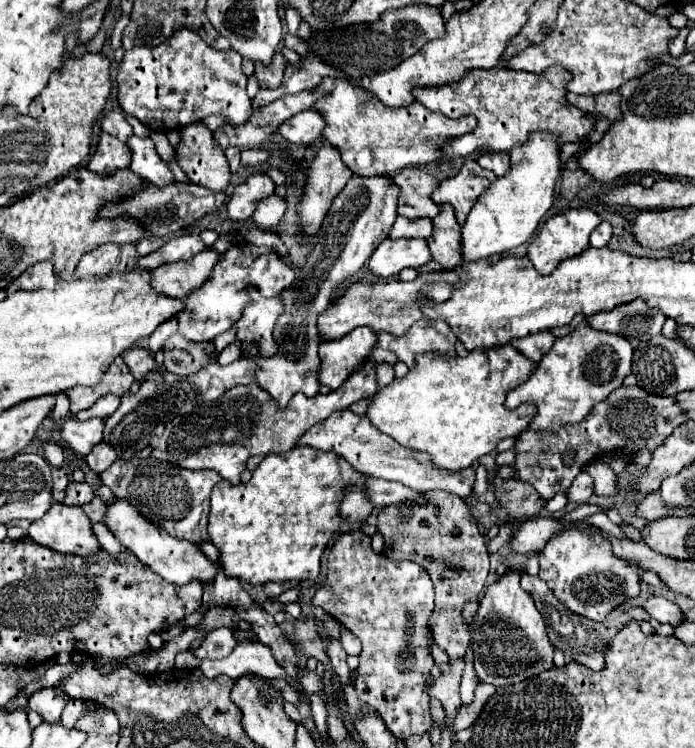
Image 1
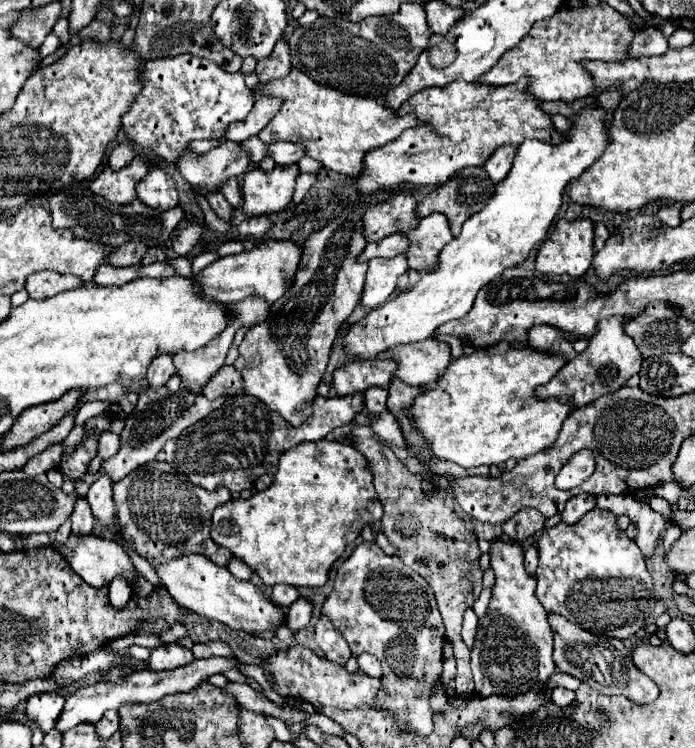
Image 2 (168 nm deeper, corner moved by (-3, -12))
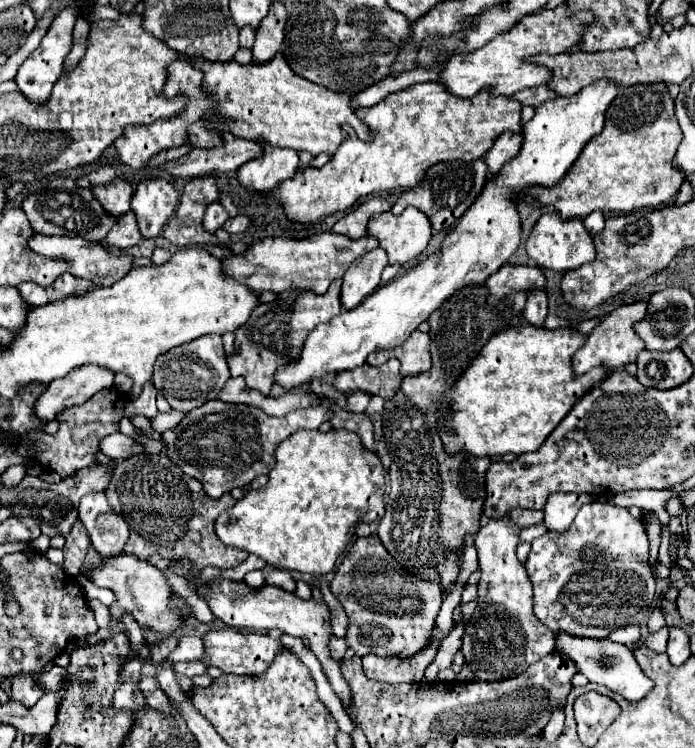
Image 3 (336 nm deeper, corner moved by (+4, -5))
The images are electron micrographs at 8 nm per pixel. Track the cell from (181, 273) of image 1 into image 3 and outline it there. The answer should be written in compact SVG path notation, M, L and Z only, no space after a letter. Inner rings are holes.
M330 231L316 233L308 239L268 237L252 243L248 251L242 255L230 255L228 259L222 261L222 265L226 273L230 273L236 281L244 283L256 293L262 293L262 291L282 293L286 289L304 289L304 291L314 291L322 295L334 279L340 279L344 275L344 271L350 267L350 263L356 257L376 247L378 247L376 237L366 235L362 239L352 241L344 235L334 235Z

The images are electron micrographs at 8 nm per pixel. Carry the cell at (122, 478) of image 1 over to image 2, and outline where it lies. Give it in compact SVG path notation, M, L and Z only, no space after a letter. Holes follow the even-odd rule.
M161 464L141 466L113 484L113 502L123 538L131 542L139 554L155 564L187 554L203 554L215 564L227 566L233 554L211 540L209 524L215 506L227 502L229 498L231 492L227 492L227 488L207 492L205 488L191 484L187 476L169 472Z

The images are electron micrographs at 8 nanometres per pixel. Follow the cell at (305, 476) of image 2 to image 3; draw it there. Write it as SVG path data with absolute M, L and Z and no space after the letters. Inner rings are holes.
M296 431L292 437L276 449L276 465L268 475L268 483L258 491L248 491L232 509L224 511L214 527L216 535L224 545L244 549L262 557L268 565L300 571L308 575L328 575L336 559L342 555L346 545L354 537L354 527L362 521L378 521L384 517L384 493L386 493L386 471L380 457L368 451L360 437L350 431Z

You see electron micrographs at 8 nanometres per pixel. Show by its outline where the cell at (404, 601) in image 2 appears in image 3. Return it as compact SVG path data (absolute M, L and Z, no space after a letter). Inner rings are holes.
M376 535L370 537L358 537L354 545L344 555L340 567L334 573L332 579L332 593L338 597L338 601L344 605L350 625L346 633L346 645L354 649L356 655L364 657L368 653L374 653L378 657L386 655L398 655L398 657L410 657L418 653L428 643L428 633L434 627L436 615L442 605L442 589L434 581L422 581L408 573L382 545L382 541Z

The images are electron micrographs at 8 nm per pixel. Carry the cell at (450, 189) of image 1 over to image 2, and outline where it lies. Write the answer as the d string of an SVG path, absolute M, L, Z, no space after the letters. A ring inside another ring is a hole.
M465 168L459 174L455 174L449 182L435 188L425 200L421 200L417 212L419 212L419 216L429 216L433 212L445 214L449 218L449 226L451 226L453 236L459 236L463 220L467 220L469 216L479 212L479 208L483 208L487 204L487 200L493 196L493 190L495 190L495 184L489 180L489 176L483 168Z

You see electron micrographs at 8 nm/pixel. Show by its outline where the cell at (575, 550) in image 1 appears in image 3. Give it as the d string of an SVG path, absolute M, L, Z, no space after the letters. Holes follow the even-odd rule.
M600 501L584 505L568 531L546 531L542 537L534 539L532 551L524 565L534 589L534 615L554 633L564 631L576 637L604 639L608 633L620 627L644 625L648 621L648 613L656 595L656 579L650 567L648 533L642 521L634 519L624 507Z

